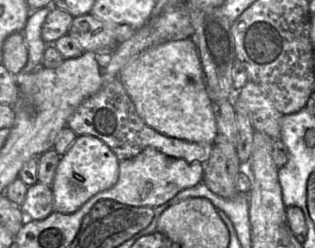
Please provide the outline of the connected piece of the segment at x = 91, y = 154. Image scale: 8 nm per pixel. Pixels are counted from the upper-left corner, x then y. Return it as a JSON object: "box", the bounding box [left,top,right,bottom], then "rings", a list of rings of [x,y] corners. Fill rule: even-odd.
{"box":[52,135,120,212],"rings":[[[90,135],[77,136],[67,152],[61,156],[52,184],[54,211],[76,212],[95,194],[114,186],[119,177],[120,161],[100,139]]]}

